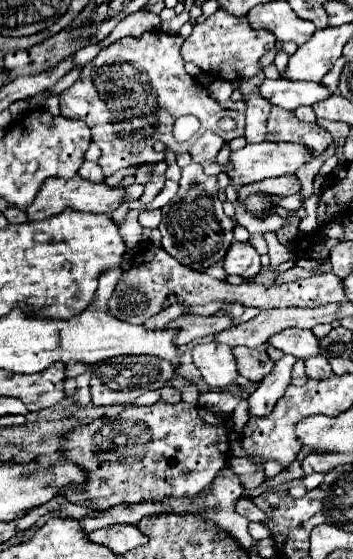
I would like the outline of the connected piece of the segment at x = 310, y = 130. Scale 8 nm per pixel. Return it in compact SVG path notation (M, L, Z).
M278 106L272 108L266 140L294 142L294 144L308 146L312 150L312 158L322 156L324 150L332 144L332 136L328 130L324 130L316 122L302 122L296 118L294 112L280 110Z

